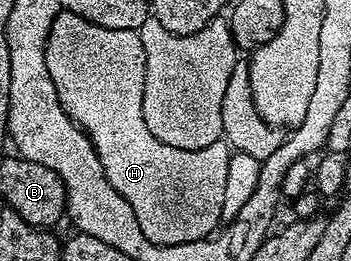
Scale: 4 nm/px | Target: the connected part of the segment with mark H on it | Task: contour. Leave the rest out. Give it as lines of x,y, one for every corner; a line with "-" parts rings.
67,18
61,20
57,38
53,38
53,24
47,24
47,32
47,37
43,36
47,78
52,79
54,88
61,92
65,112
71,116
76,132
83,132
90,147
91,144
95,147
93,158
99,163
109,186
113,186
113,190
117,190
117,194
129,202
137,218
137,226
141,226
145,238
154,244
184,244
208,239
223,220
225,176
229,174
232,154
227,140
222,138
204,149
186,152
185,149
170,148
147,132
147,124
142,117
145,48
138,31
130,27
116,30
114,26
101,26
97,20

